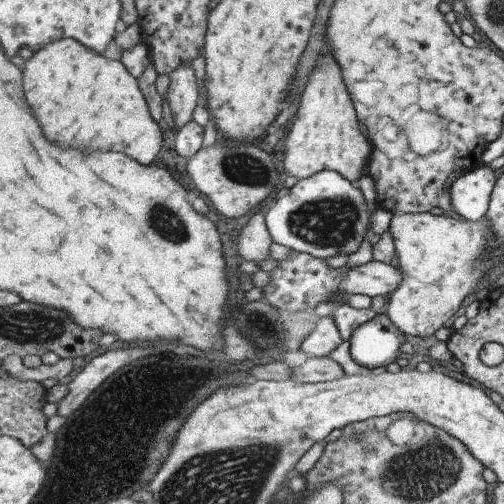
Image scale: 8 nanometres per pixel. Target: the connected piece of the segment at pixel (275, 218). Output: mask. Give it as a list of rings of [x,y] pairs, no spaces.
[[[329,170],[295,182],[276,196],[275,202],[264,214],[265,227],[272,242],[322,260],[333,258],[336,254],[350,256],[357,252],[369,228],[369,220],[369,210],[357,186]]]

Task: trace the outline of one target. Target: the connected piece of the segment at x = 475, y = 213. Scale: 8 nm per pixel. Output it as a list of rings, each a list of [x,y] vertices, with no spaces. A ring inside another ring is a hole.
[[[487,166],[459,174],[448,186],[453,211],[465,220],[482,218],[495,183],[493,174]]]

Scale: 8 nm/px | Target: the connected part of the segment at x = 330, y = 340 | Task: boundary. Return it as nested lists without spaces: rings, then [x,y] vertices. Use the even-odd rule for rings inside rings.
[[[330,314],[318,318],[311,333],[305,336],[298,348],[306,357],[328,357],[331,351],[335,350],[341,343],[342,339],[335,324],[333,324],[333,318]]]

